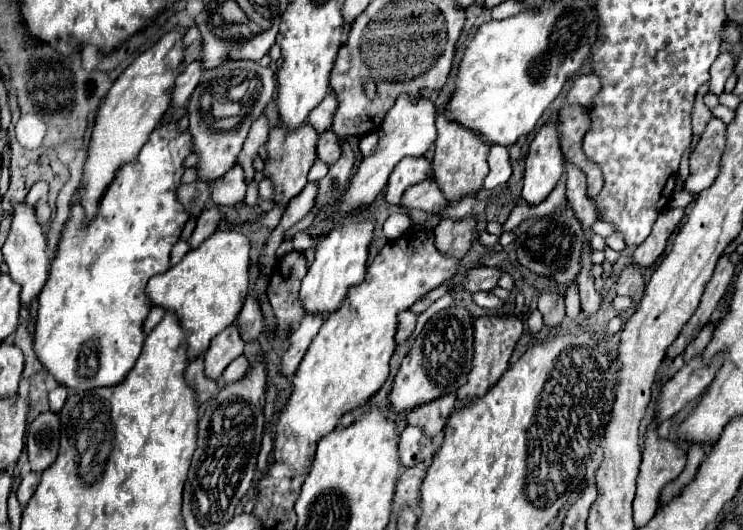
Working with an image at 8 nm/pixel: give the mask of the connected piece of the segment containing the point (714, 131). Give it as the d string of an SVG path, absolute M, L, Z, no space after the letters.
M711 119L701 135L697 147L689 157L691 175L685 181L685 189L691 193L701 193L703 189L711 187L721 169L721 157L725 149L725 131L727 125L721 119Z

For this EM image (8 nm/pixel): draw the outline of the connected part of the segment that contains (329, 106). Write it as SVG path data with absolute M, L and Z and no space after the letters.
M329 91L325 95L325 99L309 113L307 121L317 129L317 133L323 133L323 131L327 131L331 127L335 109L337 109L337 97L335 97L333 91Z

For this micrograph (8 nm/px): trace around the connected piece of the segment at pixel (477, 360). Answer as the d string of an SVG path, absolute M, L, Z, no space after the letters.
M493 315L493 317L479 317L479 319L475 319L473 327L475 327L473 369L469 373L467 385L463 385L463 389L457 391L459 399L479 397L479 395L487 393L487 389L499 381L503 371L509 367L509 357L511 357L511 353L515 349L515 343L517 343L521 331L523 331L523 321L519 317L515 317L515 315L509 315L509 317Z

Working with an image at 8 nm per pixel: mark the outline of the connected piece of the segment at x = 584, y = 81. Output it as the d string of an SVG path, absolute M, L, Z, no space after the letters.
M587 73L575 79L567 99L571 105L579 105L579 107L589 107L595 99L595 95L601 91L601 79L597 77L597 73Z

